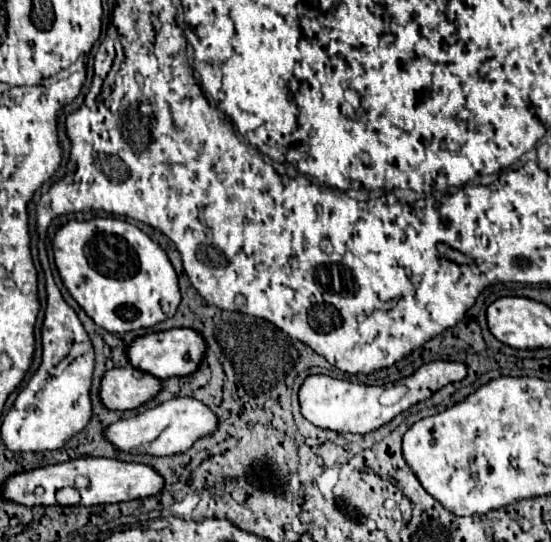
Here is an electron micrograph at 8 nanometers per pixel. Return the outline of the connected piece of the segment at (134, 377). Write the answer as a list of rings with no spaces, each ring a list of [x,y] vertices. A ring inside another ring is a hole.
[[[131,366],[111,368],[101,378],[99,398],[109,410],[131,410],[159,392],[159,378]]]

